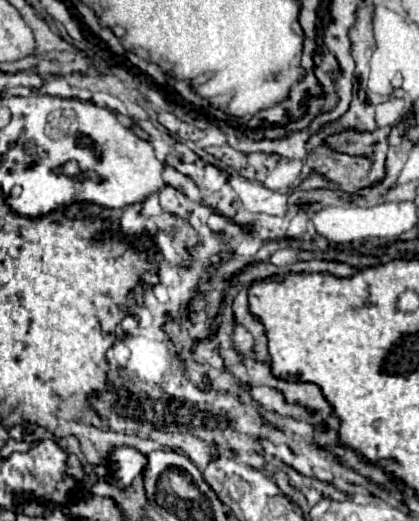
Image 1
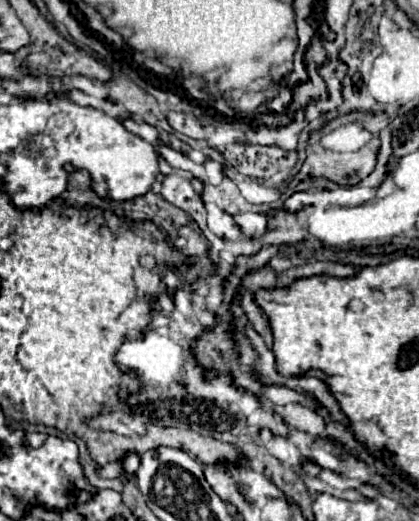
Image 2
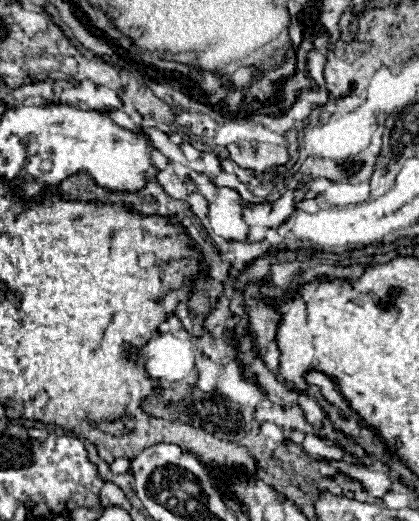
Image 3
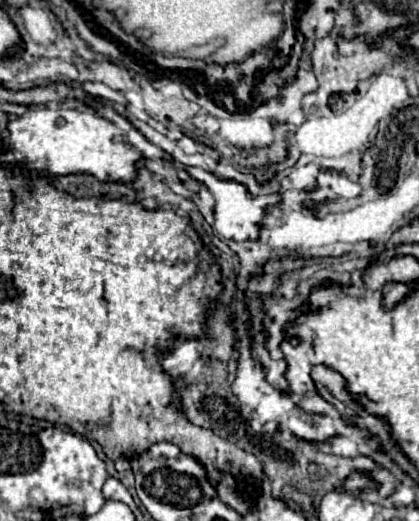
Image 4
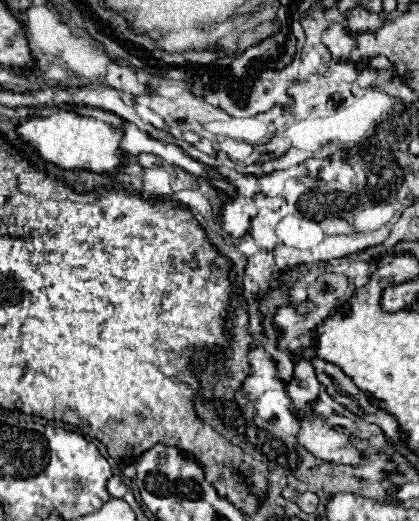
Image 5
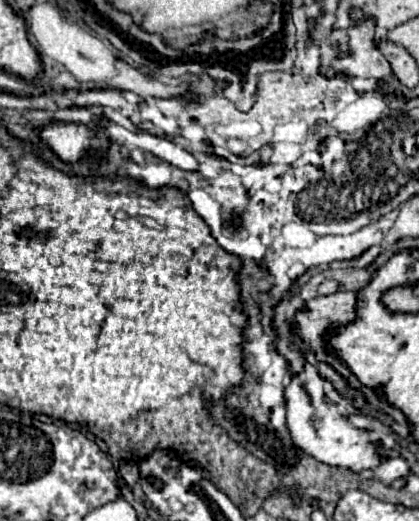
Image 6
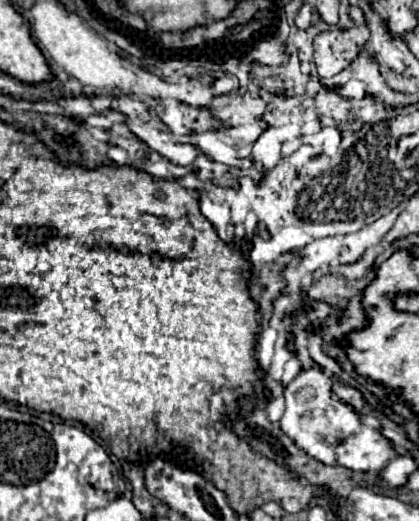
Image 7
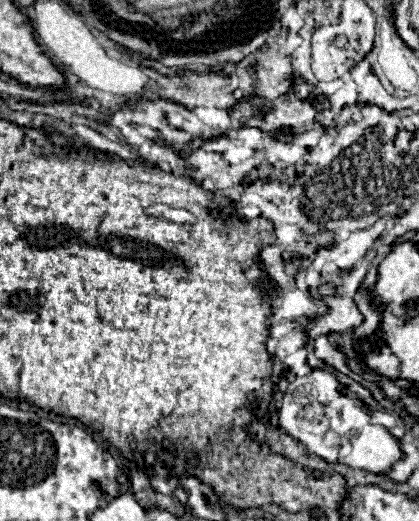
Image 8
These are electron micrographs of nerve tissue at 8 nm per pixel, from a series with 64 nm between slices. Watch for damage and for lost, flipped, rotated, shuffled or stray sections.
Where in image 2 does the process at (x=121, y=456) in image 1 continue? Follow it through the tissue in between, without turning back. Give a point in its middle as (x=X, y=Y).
(x=131, y=463)

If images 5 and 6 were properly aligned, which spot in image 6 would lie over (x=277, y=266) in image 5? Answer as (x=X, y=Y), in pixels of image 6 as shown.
(x=277, y=266)

